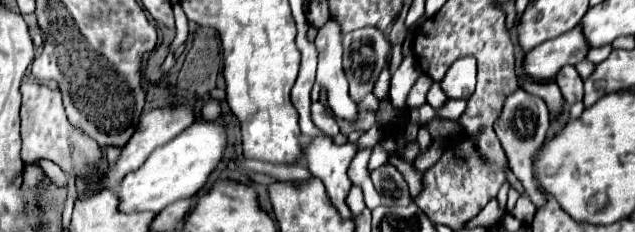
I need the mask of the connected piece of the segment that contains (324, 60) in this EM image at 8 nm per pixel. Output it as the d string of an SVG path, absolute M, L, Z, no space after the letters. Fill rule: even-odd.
M327 21L315 39L315 47L319 51L319 67L317 67L317 83L327 91L327 103L335 117L355 123L359 119L357 105L349 97L347 77L341 67L341 29L335 21Z

